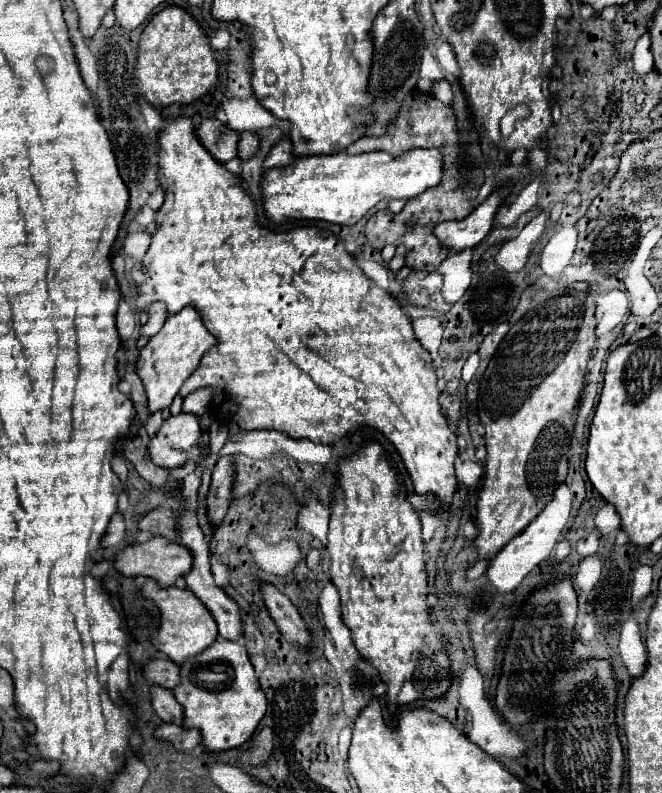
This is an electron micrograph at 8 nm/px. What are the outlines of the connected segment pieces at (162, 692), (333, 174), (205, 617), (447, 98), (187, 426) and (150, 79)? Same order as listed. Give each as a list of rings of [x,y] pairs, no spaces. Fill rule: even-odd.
[[[159,685],[151,687],[151,703],[159,719],[175,725],[183,725],[183,707],[175,701],[173,691],[167,691]]]
[[[415,149],[393,159],[371,151],[361,155],[311,155],[289,167],[267,169],[261,181],[267,217],[273,223],[287,219],[321,219],[329,223],[355,225],[375,203],[389,199],[411,199],[441,181],[441,155],[435,149]]]
[[[149,581],[141,587],[143,595],[149,597],[159,609],[161,609],[161,627],[159,631],[153,635],[153,645],[165,653],[171,661],[175,663],[183,663],[195,655],[199,655],[201,651],[205,651],[207,647],[211,647],[217,639],[217,623],[215,617],[211,615],[211,611],[195,597],[195,593],[191,589],[179,589],[179,587],[159,587],[159,583]]]
[[[441,79],[441,81],[435,81],[429,93],[431,93],[435,99],[439,99],[439,101],[443,101],[443,103],[447,103],[447,105],[451,103],[451,97],[453,97],[453,93],[451,93],[451,87],[449,87],[449,83],[447,83],[445,79]]]
[[[181,413],[177,417],[169,417],[149,443],[153,463],[159,467],[177,469],[189,461],[201,461],[203,435],[205,431],[201,429],[197,415]]]
[[[179,5],[161,9],[143,29],[139,39],[139,61],[135,67],[135,95],[153,107],[169,107],[173,103],[191,103],[207,93],[219,79],[219,63],[215,51],[207,43],[207,35],[197,19]]]

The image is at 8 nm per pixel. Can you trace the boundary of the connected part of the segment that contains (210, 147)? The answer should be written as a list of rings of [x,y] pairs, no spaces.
[[[205,119],[197,135],[201,143],[207,147],[207,151],[221,163],[231,161],[237,157],[237,143],[239,143],[239,133],[229,129],[227,125],[221,125],[217,119]]]

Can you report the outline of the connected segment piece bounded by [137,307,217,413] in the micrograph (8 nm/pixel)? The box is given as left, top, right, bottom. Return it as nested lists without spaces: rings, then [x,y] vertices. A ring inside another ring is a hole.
[[[183,307],[179,313],[167,317],[163,329],[149,339],[137,361],[137,375],[145,385],[151,413],[171,407],[171,401],[179,393],[183,381],[197,369],[201,357],[215,345],[217,339],[205,329],[199,313],[193,307]]]

